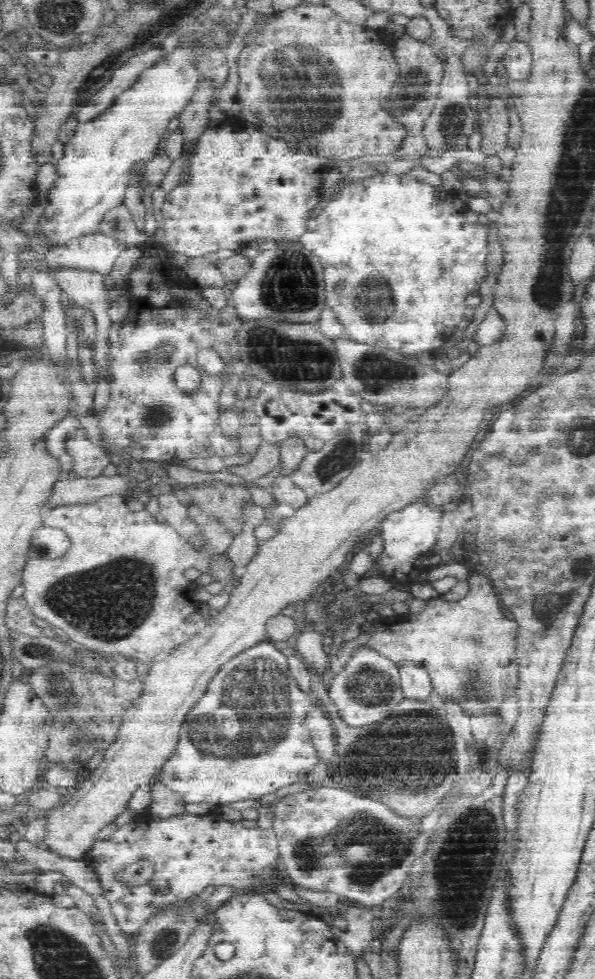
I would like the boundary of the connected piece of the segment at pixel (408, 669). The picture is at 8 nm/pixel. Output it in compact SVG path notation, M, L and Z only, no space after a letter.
M414 663L399 666L399 681L406 699L424 700L434 692L428 671Z

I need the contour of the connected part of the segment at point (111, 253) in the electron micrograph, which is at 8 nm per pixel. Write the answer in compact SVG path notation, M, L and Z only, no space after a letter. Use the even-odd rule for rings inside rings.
M96 231L95 233L71 240L64 247L48 249L48 252L42 256L48 261L50 266L80 269L104 276L112 272L112 265L116 262L116 258L118 258L124 250L128 250L128 248L132 247L134 246L128 246L127 242L121 238L114 238L113 236L108 236L102 234L100 231Z

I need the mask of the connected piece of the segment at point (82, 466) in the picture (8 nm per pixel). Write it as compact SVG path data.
M78 431L70 438L65 446L74 457L74 464L70 476L92 478L100 476L104 468L110 464L108 455L99 445L92 443L85 435L85 431Z

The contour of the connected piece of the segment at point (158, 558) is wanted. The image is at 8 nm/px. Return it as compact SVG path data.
M114 495L91 503L74 502L51 507L45 513L44 524L58 527L67 534L69 544L66 552L58 558L29 557L21 576L25 588L23 598L36 617L46 620L66 640L98 652L154 660L160 650L172 652L199 631L200 626L191 620L198 607L193 597L194 584L184 577L184 571L192 567L206 572L208 552L225 552L233 538L232 535L222 534L214 523L210 523L210 519L206 519L206 515L200 515L194 507L189 507L189 515L206 535L205 549L196 551L166 521L160 522L146 509L129 511L126 501L123 496Z

